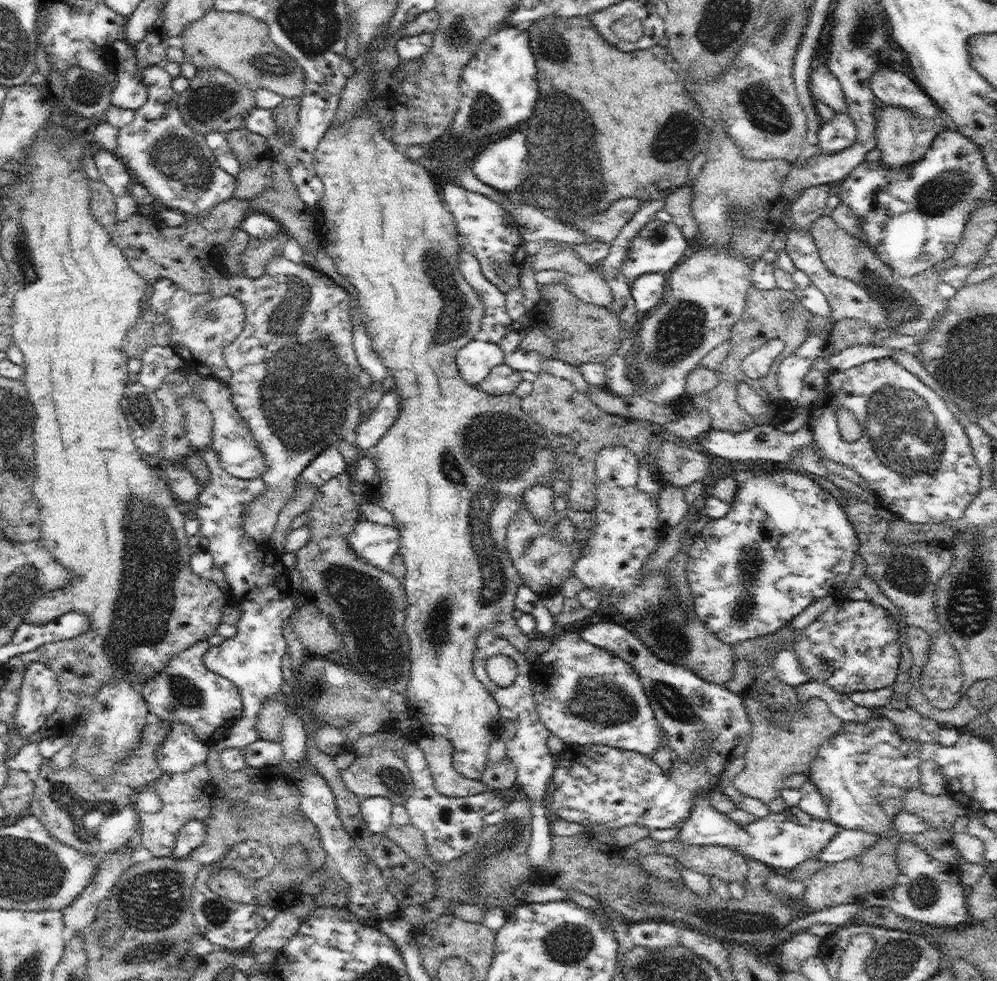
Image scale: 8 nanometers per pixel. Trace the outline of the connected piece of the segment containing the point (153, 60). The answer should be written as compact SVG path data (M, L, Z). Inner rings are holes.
M164 8L152 25L150 34L142 38L136 45L137 76L142 82L143 70L152 65L163 65L167 49L171 47L172 40L164 31Z

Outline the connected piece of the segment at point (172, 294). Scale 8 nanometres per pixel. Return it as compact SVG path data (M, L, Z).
M166 278L155 283L150 299L146 301L154 311L169 318L169 345L180 355L186 366L209 379L217 379L224 384L230 381L232 374L223 352L234 342L245 325L245 308L238 298L230 293L214 298L210 291L190 294Z

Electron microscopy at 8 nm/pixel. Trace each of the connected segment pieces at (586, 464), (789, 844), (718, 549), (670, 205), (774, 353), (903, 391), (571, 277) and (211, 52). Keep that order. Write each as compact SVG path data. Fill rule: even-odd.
M541 370L537 380L532 382L530 394L521 398L521 408L544 429L552 453L561 466L561 470L570 481L568 508L574 511L592 512L597 499L595 462L600 450L608 446L624 446L642 462L648 456L648 448L655 434L644 424L635 420L608 414L600 410L584 393L578 392L570 381Z
M699 790L695 796L695 806L690 816L679 828L679 842L688 845L722 845L746 858L751 858L769 868L794 869L808 859L818 859L820 852L842 829L834 821L821 821L807 812L800 810L798 805L786 807L782 812L770 813L766 817L744 825L732 821L728 815L718 812L709 799L710 790Z
M742 470L742 472L736 472L734 476L737 489L734 500L730 504L730 512L724 518L716 518L702 527L702 530L693 538L694 542L691 544L685 560L687 579L691 586L691 596L694 599L693 611L722 642L731 646L776 632L780 627L789 624L795 616L798 616L813 602L841 589L853 567L853 560L860 544L857 532L850 524L850 520L837 498L805 475L797 474L792 470L782 470L782 472L772 472L772 474L744 474L744 470Z
M685 185L671 190L663 208L669 212L672 222L680 228L687 239L692 239L699 232L698 223L691 209L692 195L692 186Z
M772 338L751 352L742 360L740 368L752 380L759 380L767 376L773 368L774 359L785 349L785 341L781 338Z
M892 356L827 373L826 378L828 383L809 407L807 423L822 457L855 470L871 486L879 498L879 506L897 515L898 519L917 524L959 521L981 490L980 466L976 463L963 425L940 394L923 384L918 376L898 364ZM840 408L850 410L863 429L862 437L854 443L846 443L840 436L836 418L836 411Z
M592 267L586 272L565 272L568 276L560 283L568 284L571 291L582 301L608 307L613 301L610 285L601 277L601 274Z
M212 8L206 13L206 16L189 24L175 42L183 48L187 58L186 62L193 62L200 71L210 68L222 69L253 91L265 88L286 98L301 98L303 95L306 80L305 70L287 52L278 48L270 40L268 24L259 18L244 13L226 12Z

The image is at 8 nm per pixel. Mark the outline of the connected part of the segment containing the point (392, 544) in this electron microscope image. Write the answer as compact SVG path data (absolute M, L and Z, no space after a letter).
M360 517L356 528L348 535L348 544L356 556L385 570L397 552L399 535L396 527L382 526Z

